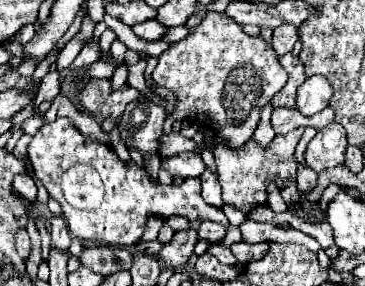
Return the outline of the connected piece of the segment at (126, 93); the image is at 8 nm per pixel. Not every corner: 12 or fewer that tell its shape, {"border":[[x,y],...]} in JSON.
{"border":[[90,79],[80,89],[80,109],[120,117],[140,93],[130,85],[110,89],[110,79]]}

